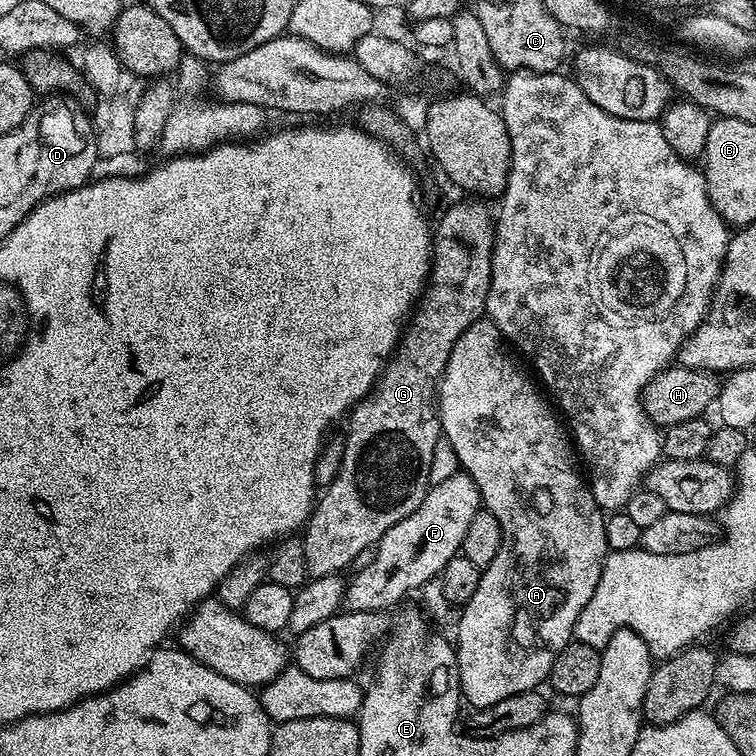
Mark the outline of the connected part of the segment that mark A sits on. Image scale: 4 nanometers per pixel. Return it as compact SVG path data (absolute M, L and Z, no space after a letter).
M481 318L474 321L462 334L462 338L458 338L458 342L454 342L454 350L450 350L450 362L446 362L444 377L440 379L440 395L438 397L440 431L443 439L447 440L449 446L454 450L457 465L467 472L468 477L478 486L483 507L490 514L494 514L494 518L498 518L502 530L502 542L498 554L494 558L494 562L490 562L487 568L481 571L478 590L474 590L474 598L470 598L470 602L466 602L459 609L460 625L456 628L456 636L454 635L455 671L460 672L460 688L464 691L465 698L472 703L473 709L494 706L494 702L502 702L502 698L510 698L514 694L539 689L540 683L543 685L547 681L548 671L554 666L554 658L558 658L558 654L565 646L573 643L578 614L582 614L586 602L590 602L590 594L594 594L594 586L598 586L604 559L609 554L606 530L604 529L605 513L597 506L596 499L592 496L591 487L586 483L581 469L579 472L575 462L572 461L574 444L565 425L562 423L561 417L554 411L553 405L546 399L545 393L538 387L537 381L531 375L528 377L516 365L515 358L507 350L509 351L500 331L496 329L491 320Z

